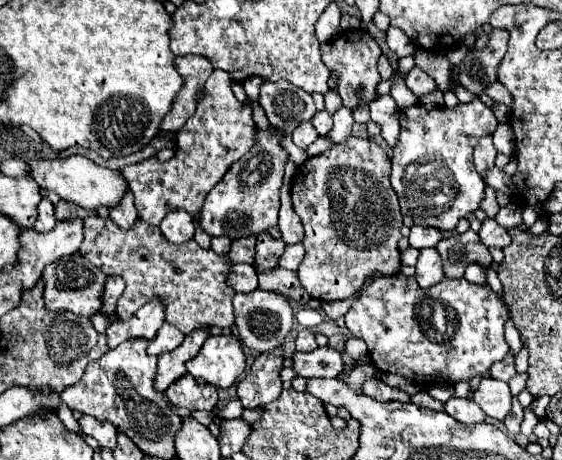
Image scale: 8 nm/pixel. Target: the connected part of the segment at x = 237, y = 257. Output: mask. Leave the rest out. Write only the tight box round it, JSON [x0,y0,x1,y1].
[228,237,256,265]

